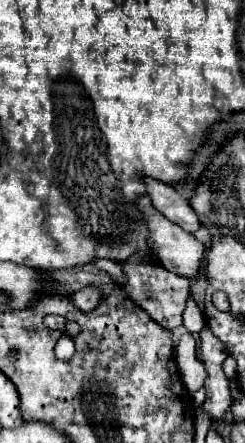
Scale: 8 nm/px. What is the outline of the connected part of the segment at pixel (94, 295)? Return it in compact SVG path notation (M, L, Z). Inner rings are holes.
M83 288L75 294L75 306L83 312L93 310L99 304L99 290L97 288Z

